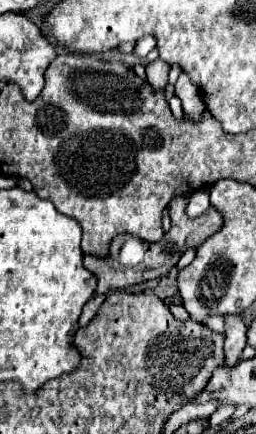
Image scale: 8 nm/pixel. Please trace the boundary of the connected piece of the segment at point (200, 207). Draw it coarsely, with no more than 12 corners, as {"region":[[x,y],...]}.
{"region":[[209,193],[189,197],[187,215],[199,217],[209,209]]}

